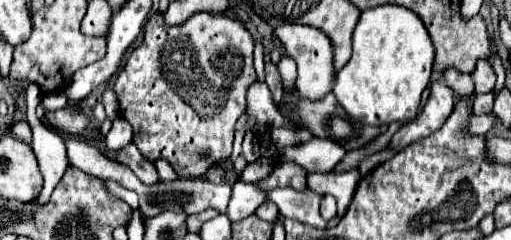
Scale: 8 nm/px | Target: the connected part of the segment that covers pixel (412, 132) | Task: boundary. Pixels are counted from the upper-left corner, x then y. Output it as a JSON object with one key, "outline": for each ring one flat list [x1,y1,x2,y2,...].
{"outline":[[440,81,432,83,430,97,428,97,420,117,416,121,402,125,394,133,390,145,400,151,418,139,428,137,430,133,434,133,436,129,440,129,444,125,444,121,450,117,452,109,454,109,454,91,446,83,440,83]]}

